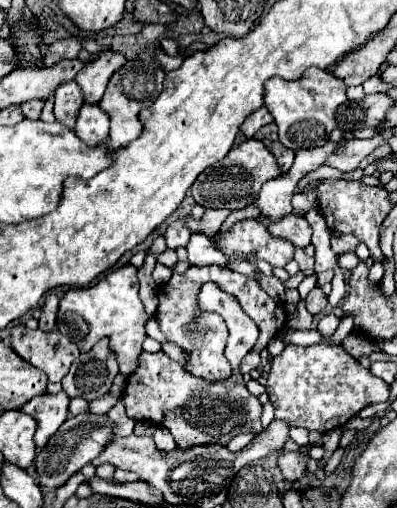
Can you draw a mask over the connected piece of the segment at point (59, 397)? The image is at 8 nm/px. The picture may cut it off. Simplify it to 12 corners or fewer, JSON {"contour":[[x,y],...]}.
{"contour":[[35,396],[21,412],[33,416],[37,448],[67,420],[69,396]]}

